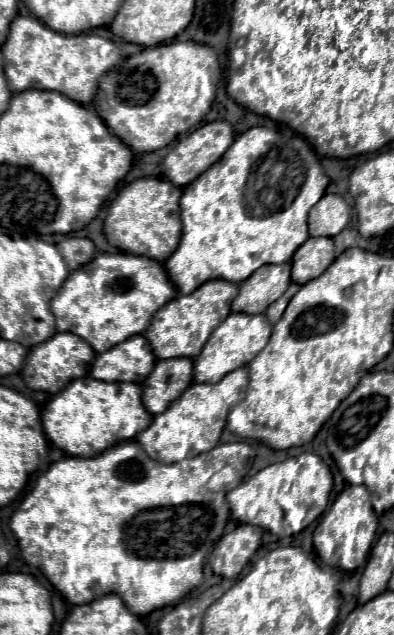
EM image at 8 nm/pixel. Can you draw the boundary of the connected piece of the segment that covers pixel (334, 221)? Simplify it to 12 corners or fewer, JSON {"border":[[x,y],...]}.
{"border":[[324,195],[308,215],[310,237],[334,237],[350,221],[340,195]]}

